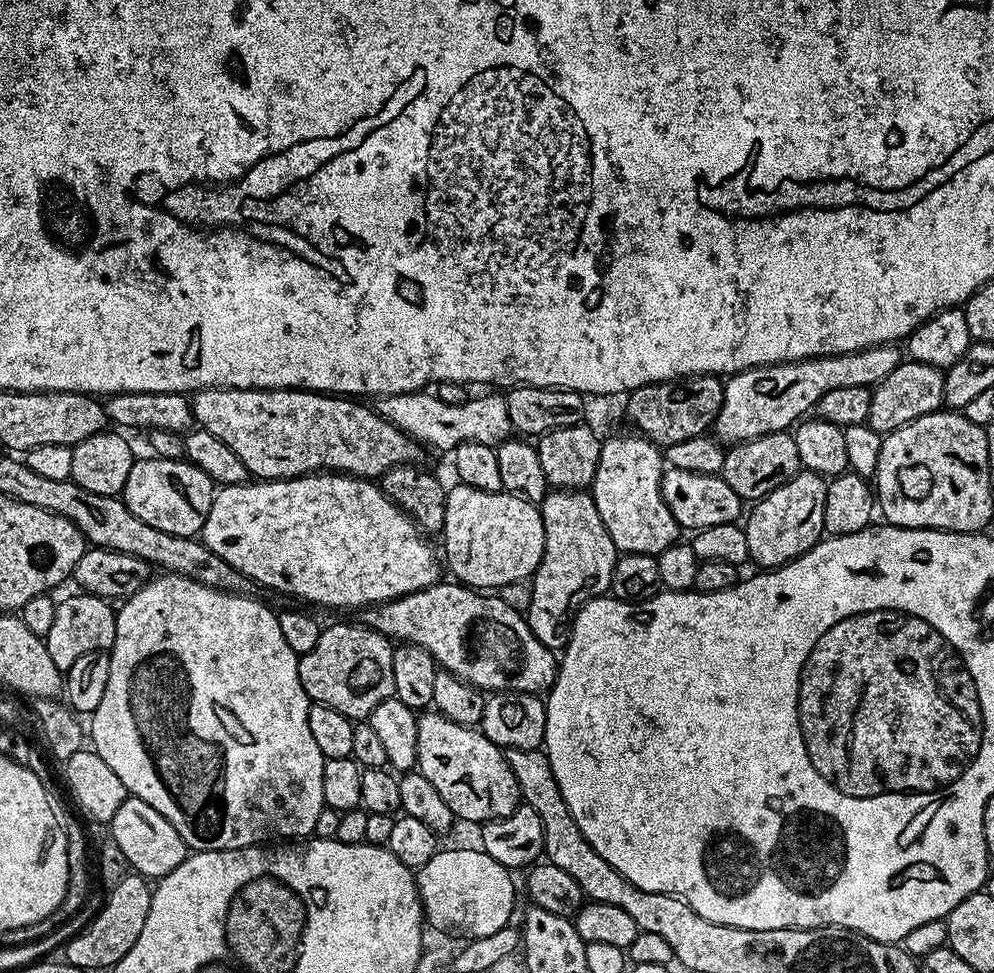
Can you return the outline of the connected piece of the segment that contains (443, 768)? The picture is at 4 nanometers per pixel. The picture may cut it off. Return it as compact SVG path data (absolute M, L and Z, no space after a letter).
M428 710L418 719L418 770L442 794L453 817L473 820L476 826L509 816L521 807L520 787L508 765L508 757L475 727L467 728L442 713Z

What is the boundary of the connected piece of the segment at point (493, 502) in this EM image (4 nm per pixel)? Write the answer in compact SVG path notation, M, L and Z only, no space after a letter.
M461 483L455 487L447 489L442 533L442 556L447 571L449 568L459 583L473 590L499 590L508 583L527 581L542 562L544 553L539 507L512 492L474 490Z

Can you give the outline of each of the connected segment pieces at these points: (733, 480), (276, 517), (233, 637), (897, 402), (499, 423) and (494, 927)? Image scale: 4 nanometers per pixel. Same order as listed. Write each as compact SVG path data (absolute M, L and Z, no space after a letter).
M791 431L775 432L744 444L731 445L725 451L718 475L724 479L726 486L730 486L730 490L734 490L734 494L740 496L741 501L755 502L778 490L778 486L790 482L790 478L794 478L801 468L795 435Z
M317 472L311 476L299 476L289 480L257 479L247 484L225 484L217 491L202 533L203 544L211 552L218 554L218 558L230 562L230 566L234 566L234 570L248 577L253 585L261 584L264 588L273 588L276 592L285 592L288 596L297 596L300 600L309 600L310 603L321 604L324 608L360 608L359 610L386 604L406 594L414 594L441 579L442 564L438 559L437 549L435 552L424 540L427 540L425 533L421 532L416 523L380 489L379 483L363 476L345 476L339 472Z
M165 571L163 574L153 575L148 584L142 586L142 590L138 590L138 594L129 596L119 605L116 613L116 637L110 649L110 679L106 681L106 694L102 694L102 702L98 702L98 710L91 713L90 716L90 720L92 720L92 728L90 724L91 747L100 755L102 762L106 762L106 766L110 766L110 770L114 770L114 774L118 774L118 778L122 778L122 786L127 790L128 795L142 798L142 802L154 806L154 810L158 810L158 814L162 814L162 818L166 818L166 822L170 822L170 826L174 826L174 830L178 830L178 834L192 852L221 852L231 848L250 848L261 842L271 841L268 840L271 836L284 836L280 838L311 837L316 831L318 814L322 814L322 810L326 807L322 794L322 774L324 773L325 759L322 750L318 750L314 737L310 735L310 718L308 717L310 701L302 686L302 678L298 678L299 665L300 657L296 655L294 650L290 650L290 645L286 643L286 637L282 635L279 615L275 611L272 613L262 601L255 600L252 594L223 592L221 588L211 588L202 582L191 580L188 576L180 576L177 572Z
M911 358L905 359L872 388L870 414L866 421L868 427L887 434L926 414L941 411L944 408L944 377L945 373L939 368Z
M431 391L407 392L397 396L385 396L379 401L378 411L398 430L412 437L417 444L432 448L455 450L459 444L478 442L499 446L513 435L510 414L506 410L506 399L500 396L473 395L466 402L452 406L442 402Z
M480 848L439 849L416 873L416 887L427 925L466 941L496 934L511 923L514 882L511 871Z

